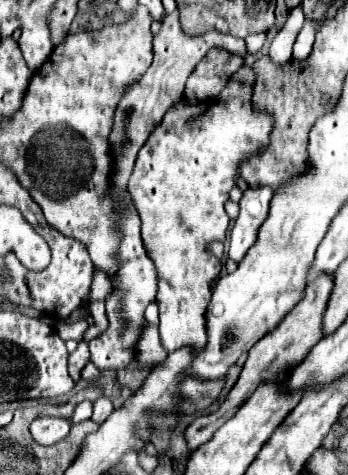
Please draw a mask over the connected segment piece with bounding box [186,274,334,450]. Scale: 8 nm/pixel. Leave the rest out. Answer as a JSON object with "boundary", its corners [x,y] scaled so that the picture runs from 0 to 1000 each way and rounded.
{"boundary":[[[920,577],[908,581],[902,589],[885,594],[879,602],[879,619],[874,619],[874,632],[862,632],[862,640],[782,695],[770,699],[770,707],[759,707],[753,716],[741,716],[724,737],[713,741],[713,754],[707,754],[707,766],[701,766],[701,779],[690,783],[690,796],[684,804],[672,808],[672,817],[661,821],[649,846],[603,876],[575,876],[563,880],[540,905],[534,905],[534,926],[540,926],[540,943],[546,947],[563,947],[575,935],[598,931],[609,922],[609,914],[649,888],[661,884],[678,863],[724,834],[724,825],[753,808],[764,804],[776,792],[787,792],[805,775],[822,775],[828,766],[845,766],[868,754],[879,754],[879,745],[897,737],[897,728],[908,720],[925,716],[931,699],[925,699],[925,665],[937,657],[937,644],[943,644],[943,632],[948,632],[948,615],[954,615],[954,581],[943,577]]]}

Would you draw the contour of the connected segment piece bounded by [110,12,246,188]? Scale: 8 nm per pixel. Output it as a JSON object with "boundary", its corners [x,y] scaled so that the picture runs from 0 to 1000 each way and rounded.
{"boundary":[[[494,25],[471,38],[460,67],[443,76],[443,97],[437,97],[443,126],[437,126],[431,143],[414,156],[414,164],[385,177],[348,206],[328,238],[316,312],[322,312],[328,345],[333,345],[333,362],[328,362],[333,396],[362,396],[397,316],[408,312],[408,303],[431,286],[431,278],[448,269],[448,261],[466,253],[477,232],[523,202],[534,164],[546,160],[546,152],[563,143],[563,135],[592,118],[592,109],[603,101],[644,101],[667,114],[690,114],[690,118],[707,114],[701,84],[690,84],[678,76],[655,76],[655,72],[632,72],[632,67],[592,67],[586,76],[546,80],[517,63],[511,25]]]}

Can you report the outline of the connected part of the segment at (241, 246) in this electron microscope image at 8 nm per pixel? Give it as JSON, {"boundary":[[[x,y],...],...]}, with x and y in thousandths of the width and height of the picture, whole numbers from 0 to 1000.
{"boundary":[[[707,396],[695,404],[695,417],[684,425],[690,451],[672,467],[667,493],[661,493],[661,531],[655,539],[672,552],[690,552],[701,535],[718,526],[718,518],[736,509],[736,493],[759,459],[770,455],[782,396]]]}

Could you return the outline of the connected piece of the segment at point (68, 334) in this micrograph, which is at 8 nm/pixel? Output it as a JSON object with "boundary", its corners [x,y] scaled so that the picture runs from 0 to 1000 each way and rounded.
{"boundary":[[[241,669],[218,674],[218,678],[184,678],[184,682],[167,682],[161,678],[161,699],[172,699],[172,712],[184,716],[218,716],[218,720],[236,720],[236,707],[253,691],[253,678]]]}

